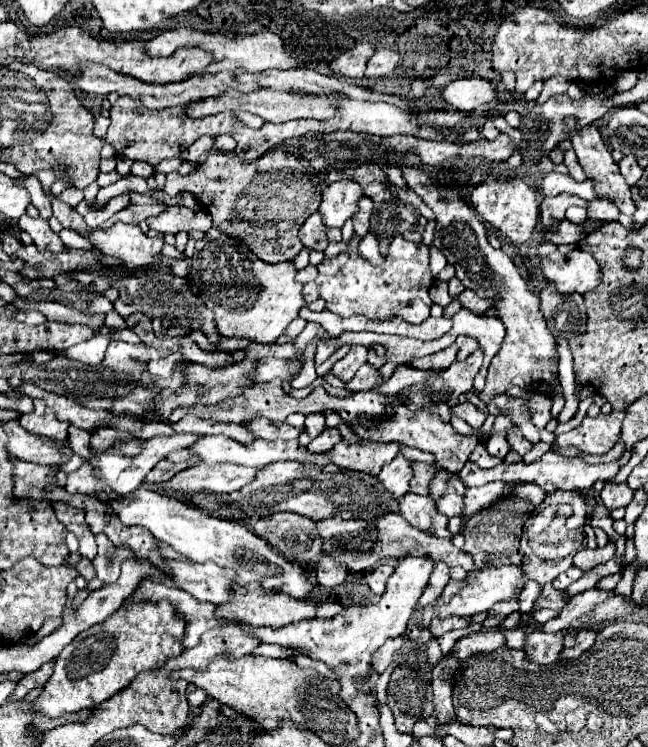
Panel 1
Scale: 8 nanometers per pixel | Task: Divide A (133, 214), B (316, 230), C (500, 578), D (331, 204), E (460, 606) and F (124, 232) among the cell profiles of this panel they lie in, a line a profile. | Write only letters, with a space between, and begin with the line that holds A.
A
B
C E
D
F

